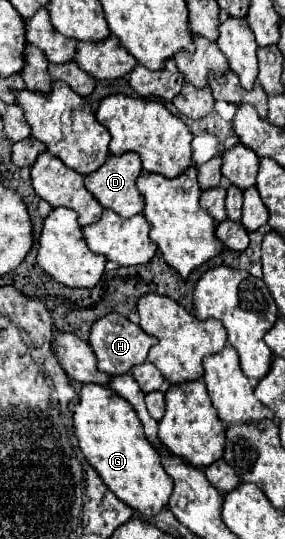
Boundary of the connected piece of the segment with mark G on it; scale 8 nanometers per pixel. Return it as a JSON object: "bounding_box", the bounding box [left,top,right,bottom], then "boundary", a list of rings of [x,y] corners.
{"bounding_box":[70,384,174,518],"boundary":[[[84,384],[80,390],[80,402],[72,404],[70,410],[74,414],[74,432],[80,450],[104,484],[132,510],[138,510],[148,518],[156,516],[168,504],[174,484],[160,464],[160,454],[146,440],[142,422],[134,408],[130,408],[130,402],[122,400],[122,396],[110,388]]]}

